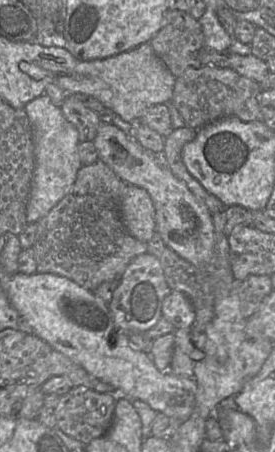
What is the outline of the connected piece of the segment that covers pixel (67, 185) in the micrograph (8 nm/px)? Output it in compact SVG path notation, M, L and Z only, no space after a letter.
M41 95L28 102L24 110L29 118L33 130L34 143L34 170L26 209L26 220L28 224L35 224L48 215L50 210L56 206L71 190L77 173L82 167L79 156L79 133L77 129L64 117L61 108L54 105L50 97Z

